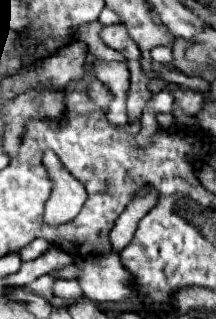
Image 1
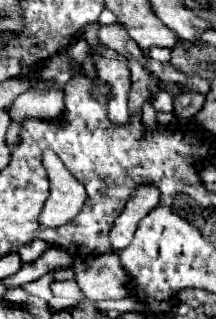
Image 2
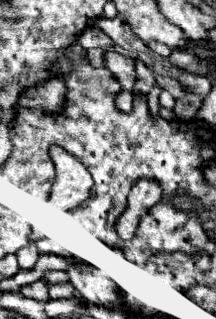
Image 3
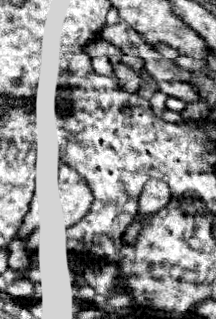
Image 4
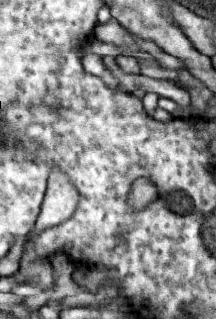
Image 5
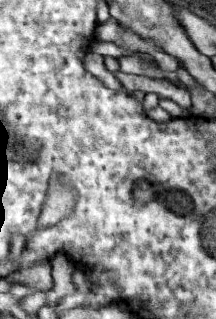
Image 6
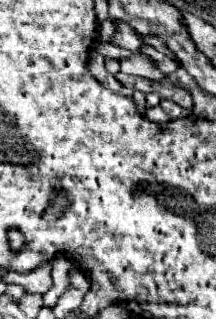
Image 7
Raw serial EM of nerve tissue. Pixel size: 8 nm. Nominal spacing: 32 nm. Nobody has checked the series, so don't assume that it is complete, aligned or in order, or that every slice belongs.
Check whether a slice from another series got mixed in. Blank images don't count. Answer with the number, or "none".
none

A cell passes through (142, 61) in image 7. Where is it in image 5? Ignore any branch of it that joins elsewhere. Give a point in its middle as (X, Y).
(129, 64)

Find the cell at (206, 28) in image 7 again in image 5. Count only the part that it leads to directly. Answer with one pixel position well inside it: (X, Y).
(206, 37)

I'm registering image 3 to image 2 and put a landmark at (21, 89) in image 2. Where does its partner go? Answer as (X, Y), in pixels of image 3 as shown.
(24, 85)

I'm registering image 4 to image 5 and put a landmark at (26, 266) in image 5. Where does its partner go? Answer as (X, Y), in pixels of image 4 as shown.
(14, 265)

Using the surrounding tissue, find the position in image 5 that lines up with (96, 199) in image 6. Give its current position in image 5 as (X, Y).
(96, 199)

